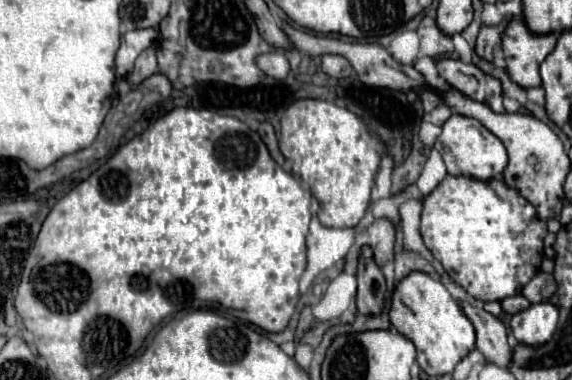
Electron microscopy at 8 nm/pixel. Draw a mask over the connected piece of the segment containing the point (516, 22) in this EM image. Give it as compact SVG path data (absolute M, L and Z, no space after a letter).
M521 16L511 18L501 36L501 48L505 52L507 74L511 80L523 88L541 86L539 66L555 48L555 42L555 34L535 34L527 28Z

